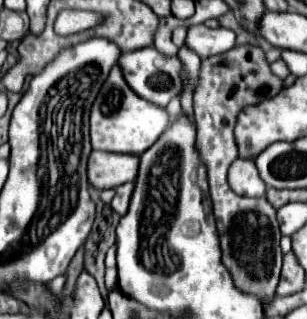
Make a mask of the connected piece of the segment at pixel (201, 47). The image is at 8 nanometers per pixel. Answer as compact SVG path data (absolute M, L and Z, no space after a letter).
M200 23L188 29L186 45L194 49L202 59L208 59L212 55L222 55L224 51L230 51L236 45L236 33L226 27L208 29Z

